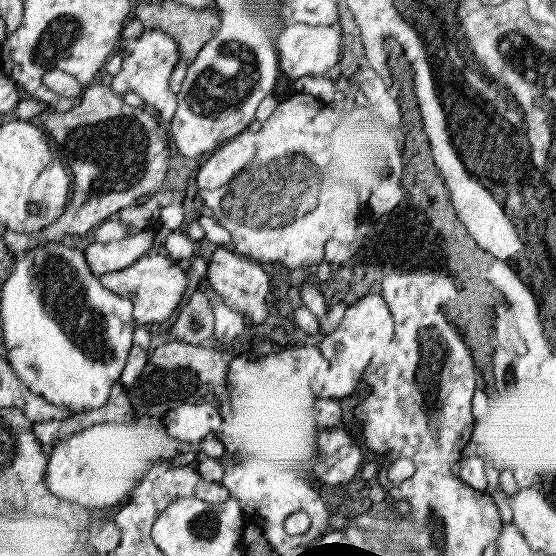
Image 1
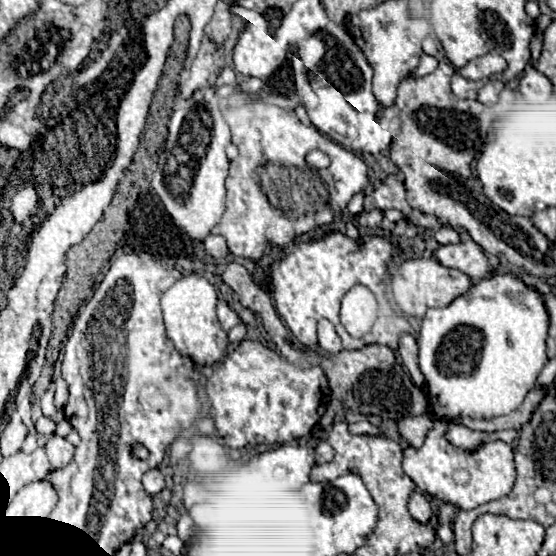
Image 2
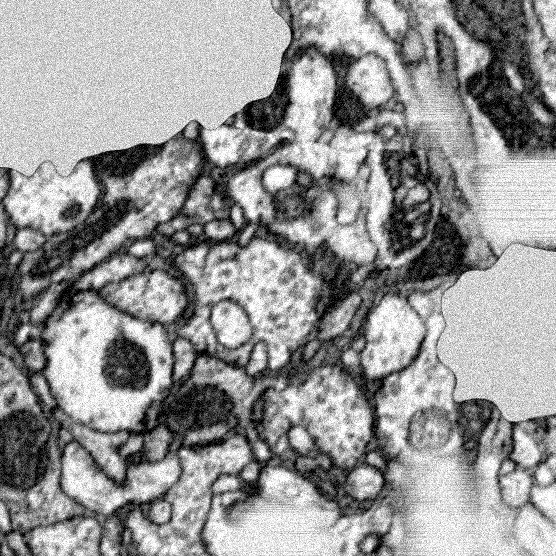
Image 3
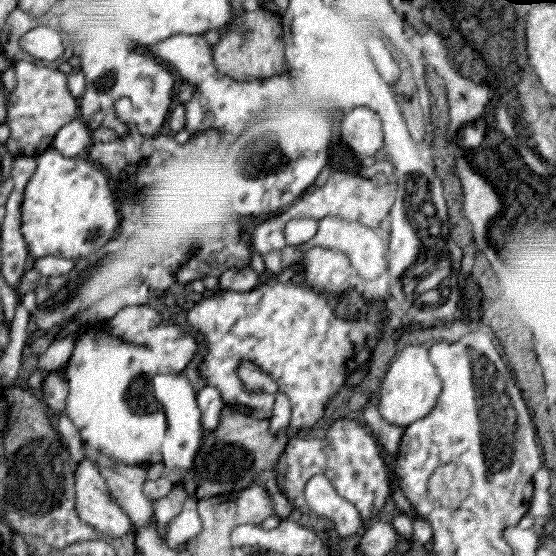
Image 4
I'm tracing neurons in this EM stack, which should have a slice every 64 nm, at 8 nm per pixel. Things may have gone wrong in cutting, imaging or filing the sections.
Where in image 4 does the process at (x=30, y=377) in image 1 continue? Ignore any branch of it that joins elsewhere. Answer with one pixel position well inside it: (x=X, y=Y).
(x=137, y=405)

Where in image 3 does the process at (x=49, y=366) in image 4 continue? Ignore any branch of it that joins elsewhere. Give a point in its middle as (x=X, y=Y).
(x=27, y=331)

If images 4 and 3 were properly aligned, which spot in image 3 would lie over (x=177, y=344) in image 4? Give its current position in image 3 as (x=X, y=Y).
(x=155, y=292)

